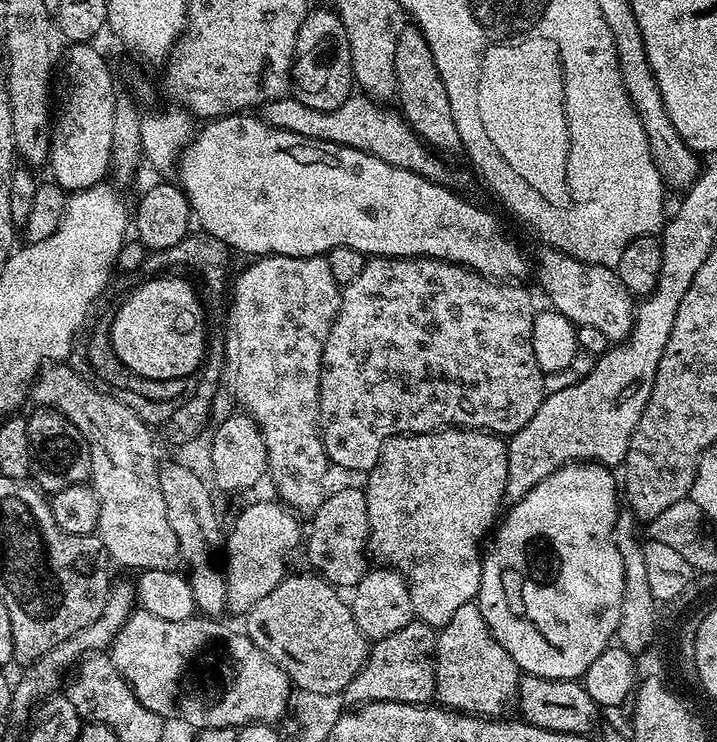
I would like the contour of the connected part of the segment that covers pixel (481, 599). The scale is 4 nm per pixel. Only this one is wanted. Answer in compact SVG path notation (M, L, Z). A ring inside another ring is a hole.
M573 462L566 465L565 468L560 468L554 474L542 478L542 482L538 482L538 486L534 486L530 490L530 494L526 494L509 507L512 509L509 510L508 517L506 517L506 512L506 515L499 521L498 527L491 537L491 540L493 539L492 545L490 545L490 540L486 551L483 553L480 561L482 566L482 582L480 583L480 594L478 597L478 603L482 610L482 618L486 618L486 626L490 626L494 638L503 646L506 654L510 654L510 658L514 658L514 662L521 673L537 676L538 678L580 680L586 669L590 666L590 662L594 662L594 658L598 658L598 654L602 654L602 650L606 650L613 643L616 631L620 625L620 619L622 618L624 567L622 566L622 558L618 554L614 539L616 535L616 513L618 511L618 505L616 505L618 480L617 477L616 480L612 477L612 472L613 469L611 467L603 464Z

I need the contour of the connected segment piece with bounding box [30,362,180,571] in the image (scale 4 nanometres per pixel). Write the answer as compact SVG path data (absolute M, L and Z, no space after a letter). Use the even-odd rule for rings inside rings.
M52 362L41 368L30 396L37 400L37 405L57 408L66 414L78 426L82 438L86 438L92 459L90 487L100 502L100 541L115 563L141 571L175 569L180 562L180 547L166 515L160 461L156 458L151 427L118 402L111 391L95 388L68 366L64 362Z

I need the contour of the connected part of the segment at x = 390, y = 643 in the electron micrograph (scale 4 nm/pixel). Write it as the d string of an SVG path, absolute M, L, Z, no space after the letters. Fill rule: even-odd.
M413 618L402 630L394 630L386 638L375 641L369 647L368 657L354 674L350 686L342 693L349 705L359 706L370 702L402 702L403 704L433 703L436 694L436 638L437 629Z

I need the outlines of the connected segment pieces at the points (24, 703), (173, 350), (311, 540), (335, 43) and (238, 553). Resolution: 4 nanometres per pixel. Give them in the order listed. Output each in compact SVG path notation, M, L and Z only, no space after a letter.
M120 584L111 589L108 594L108 600L103 606L102 614L98 614L98 618L94 622L90 622L90 626L86 626L82 630L78 630L78 634L74 634L70 638L66 638L66 642L62 642L58 646L54 646L54 650L50 650L43 656L41 660L36 661L27 669L28 672L19 681L15 681L12 690L12 712L31 713L33 709L39 705L40 701L53 695L57 691L56 688L65 679L66 673L83 657L85 654L96 654L101 650L107 649L112 643L112 639L118 634L118 630L128 621L129 616L134 611L134 592L131 587L128 588L124 584Z
M180 274L148 278L124 300L112 320L114 354L134 374L151 380L183 380L205 361L206 323L200 296Z
M363 487L340 488L337 492L329 491L324 497L322 506L311 513L312 525L306 528L306 548L308 544L308 560L315 571L323 576L329 584L337 589L351 590L362 579L370 567L370 549L368 546L368 507L364 497Z
M313 7L298 30L290 92L298 102L314 110L338 110L353 95L350 42L346 38L346 26L342 26L340 16L331 7Z
M275 499L272 500L260 500L257 504L246 505L237 514L236 521L232 524L232 529L229 532L227 529L226 543L222 548L222 557L224 556L222 571L226 582L226 608L229 613L232 611L240 612L239 614L247 614L254 606L254 602L266 598L266 594L270 594L270 590L274 590L274 586L278 586L278 582L282 582L289 571L288 555L299 544L301 547L302 524L300 528L299 522L296 521L299 520L297 513L283 503L277 502Z

